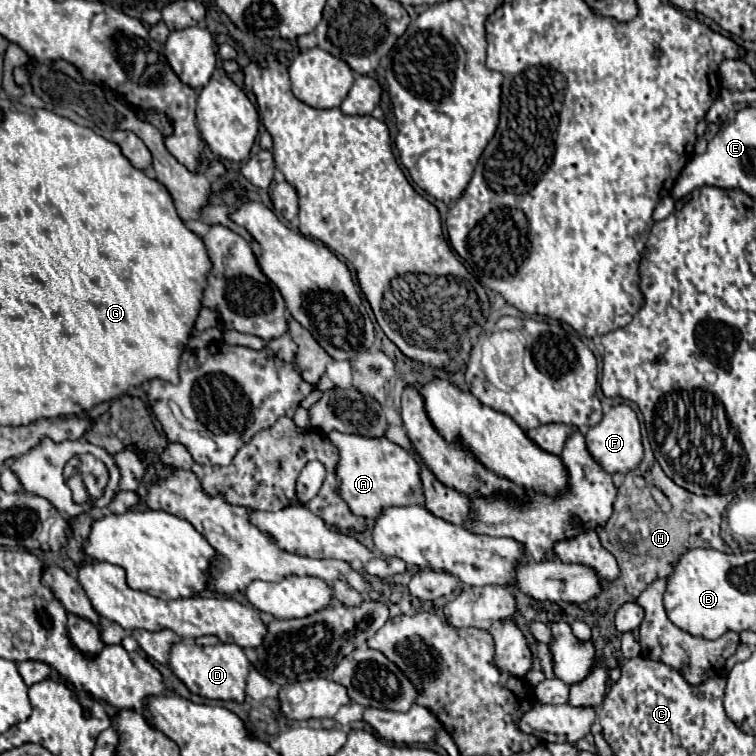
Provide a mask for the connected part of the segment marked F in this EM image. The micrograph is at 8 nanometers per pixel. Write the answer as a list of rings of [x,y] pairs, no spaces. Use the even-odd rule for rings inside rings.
[[[615,404],[607,414],[603,414],[601,422],[591,426],[585,434],[587,438],[587,450],[591,456],[609,472],[629,472],[633,470],[641,458],[643,458],[643,446],[641,446],[641,426],[637,420],[637,414],[627,404]]]

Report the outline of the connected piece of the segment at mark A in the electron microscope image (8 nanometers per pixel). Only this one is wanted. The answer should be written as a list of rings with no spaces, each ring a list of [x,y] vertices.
[[[337,430],[329,432],[327,436],[339,448],[339,492],[353,514],[365,516],[367,520],[375,520],[381,516],[383,508],[425,504],[425,494],[419,476],[421,468],[407,450],[389,442],[387,438],[363,438],[355,434],[341,434]]]

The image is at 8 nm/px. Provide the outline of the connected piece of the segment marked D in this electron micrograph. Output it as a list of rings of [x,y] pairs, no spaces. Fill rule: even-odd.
[[[177,642],[171,646],[169,666],[173,674],[187,684],[193,694],[211,698],[211,700],[245,700],[245,680],[249,674],[249,660],[237,644],[215,644],[215,646],[197,646]]]

